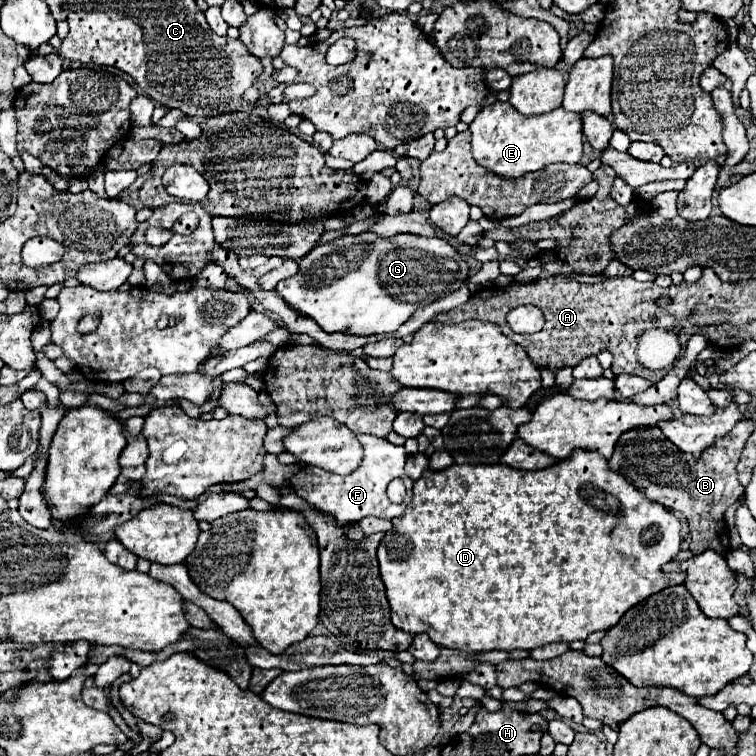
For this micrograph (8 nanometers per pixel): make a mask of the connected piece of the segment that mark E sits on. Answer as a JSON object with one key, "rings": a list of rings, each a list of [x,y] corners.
{"rings":[[[495,101],[483,107],[469,125],[473,135],[473,157],[489,173],[505,179],[519,179],[525,173],[539,171],[551,163],[575,165],[583,157],[581,115],[565,111],[563,107],[543,115],[521,115],[511,103]]]}

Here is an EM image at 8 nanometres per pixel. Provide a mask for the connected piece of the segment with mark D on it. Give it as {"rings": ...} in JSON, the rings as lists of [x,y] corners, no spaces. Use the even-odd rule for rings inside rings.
{"rings":[[[575,451],[573,457],[559,461],[541,471],[519,471],[511,469],[503,463],[499,465],[451,465],[443,471],[427,469],[413,487],[413,499],[407,505],[405,515],[393,519],[393,531],[385,533],[379,549],[379,569],[381,579],[387,587],[387,599],[391,605],[391,621],[397,629],[419,635],[427,633],[433,643],[439,647],[469,651],[469,653],[483,653],[493,649],[513,651],[513,649],[535,649],[549,643],[565,641],[571,643],[575,639],[587,639],[593,631],[607,631],[625,615],[627,609],[637,605],[639,601],[647,599],[651,593],[659,593],[665,587],[681,585],[685,575],[677,573],[663,573],[661,565],[669,563],[679,553],[679,521],[659,503],[653,503],[645,495],[641,495],[619,471],[611,471],[607,459],[595,455],[593,451]]]}

